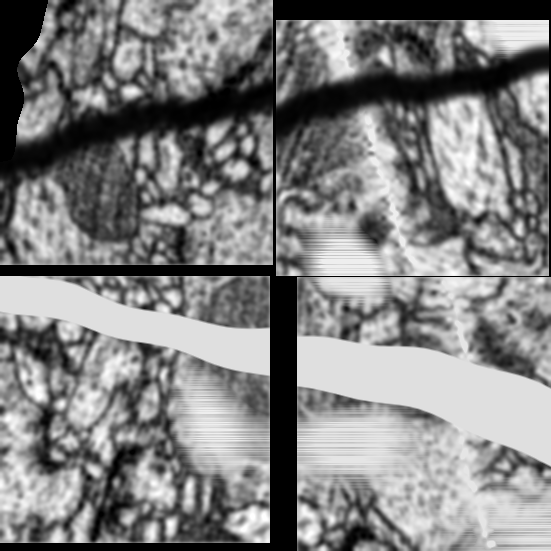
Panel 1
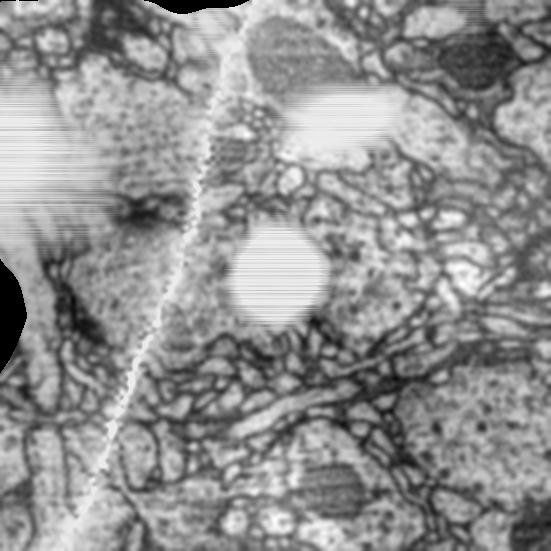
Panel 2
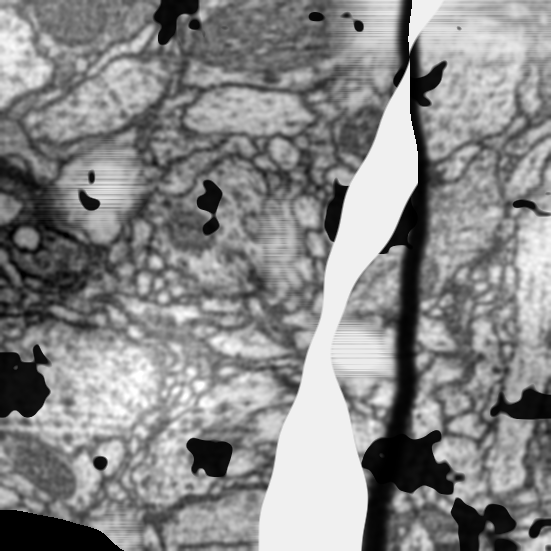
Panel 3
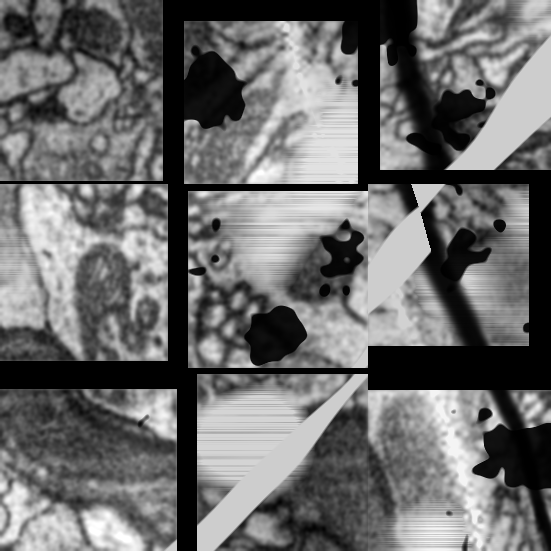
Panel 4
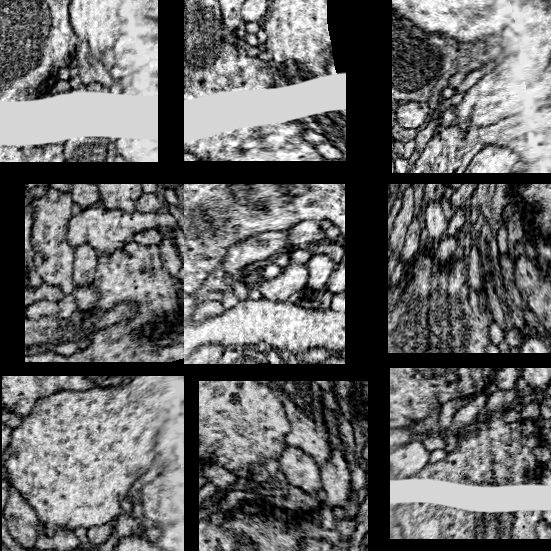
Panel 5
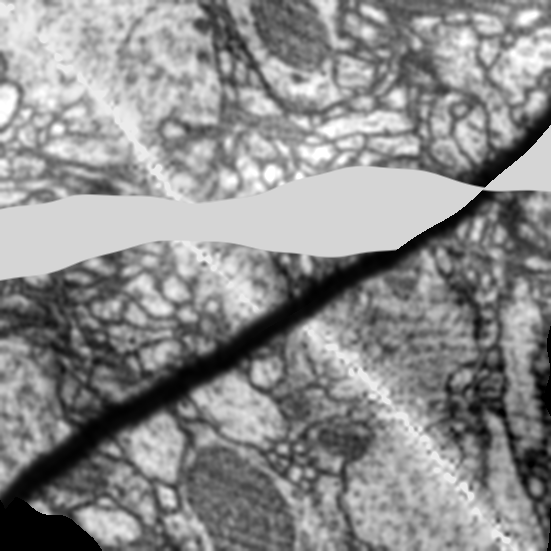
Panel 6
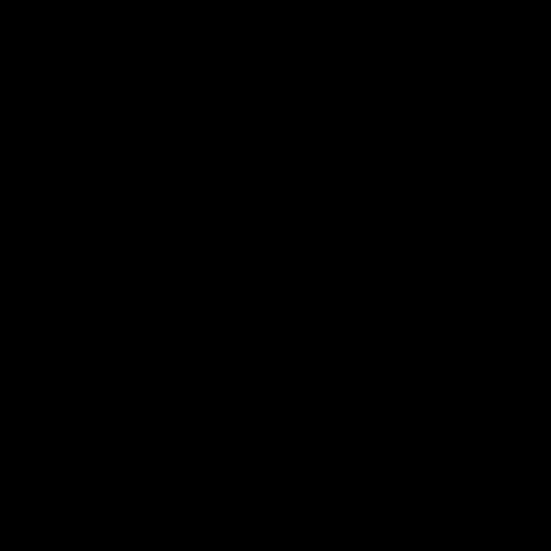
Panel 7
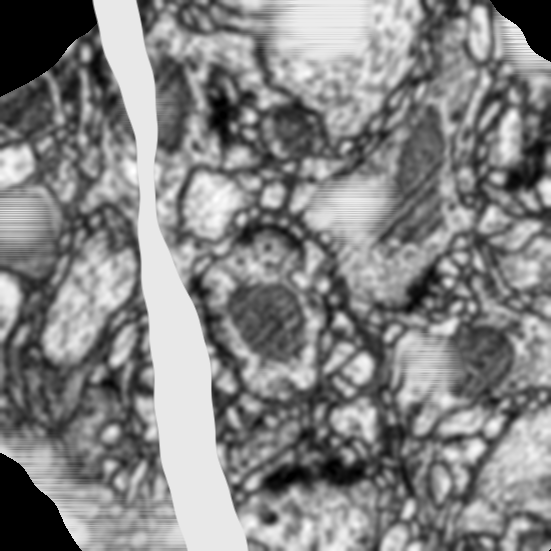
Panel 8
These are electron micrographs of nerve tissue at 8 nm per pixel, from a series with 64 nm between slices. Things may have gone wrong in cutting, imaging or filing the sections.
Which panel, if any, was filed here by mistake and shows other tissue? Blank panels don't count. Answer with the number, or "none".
4

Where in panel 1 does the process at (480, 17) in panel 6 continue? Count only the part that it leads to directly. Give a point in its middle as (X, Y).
(6, 319)

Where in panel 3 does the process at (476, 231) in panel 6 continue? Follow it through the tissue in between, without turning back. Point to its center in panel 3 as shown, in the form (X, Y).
(488, 368)

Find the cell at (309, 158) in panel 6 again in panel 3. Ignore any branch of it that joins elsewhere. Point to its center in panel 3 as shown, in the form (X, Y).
(305, 338)

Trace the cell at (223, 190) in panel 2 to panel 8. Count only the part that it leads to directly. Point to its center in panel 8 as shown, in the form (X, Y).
(322, 170)

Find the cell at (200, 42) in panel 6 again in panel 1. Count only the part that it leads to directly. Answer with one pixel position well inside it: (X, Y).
(201, 49)

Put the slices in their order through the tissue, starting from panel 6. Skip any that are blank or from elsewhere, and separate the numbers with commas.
6, 2, 3, 5, 8, 1

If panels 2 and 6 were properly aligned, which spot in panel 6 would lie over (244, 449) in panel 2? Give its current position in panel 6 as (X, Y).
(367, 104)

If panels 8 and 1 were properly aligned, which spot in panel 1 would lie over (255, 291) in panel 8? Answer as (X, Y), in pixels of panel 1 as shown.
(344, 150)

